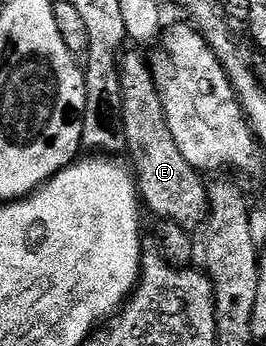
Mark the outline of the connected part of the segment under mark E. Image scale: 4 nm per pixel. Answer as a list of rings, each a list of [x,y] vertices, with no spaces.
[[[126,50],[120,56],[118,69],[122,89],[121,123],[124,127],[128,154],[133,154],[137,188],[144,206],[158,215],[158,220],[170,221],[183,228],[205,222],[209,218],[209,187],[199,172],[179,153],[175,137],[167,125],[163,101],[155,85],[150,60],[137,51]]]

